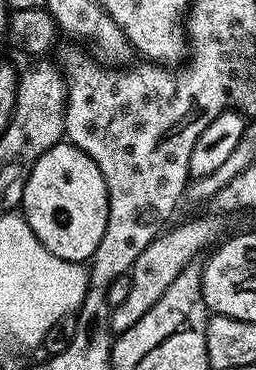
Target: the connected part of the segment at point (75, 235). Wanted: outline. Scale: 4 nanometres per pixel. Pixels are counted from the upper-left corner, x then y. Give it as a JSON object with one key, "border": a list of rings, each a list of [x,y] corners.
{"border":[[[73,144],[54,145],[37,159],[25,183],[21,213],[33,235],[53,255],[66,261],[90,262],[97,243],[101,243],[101,235],[105,235],[107,222],[107,188],[97,163]]]}

